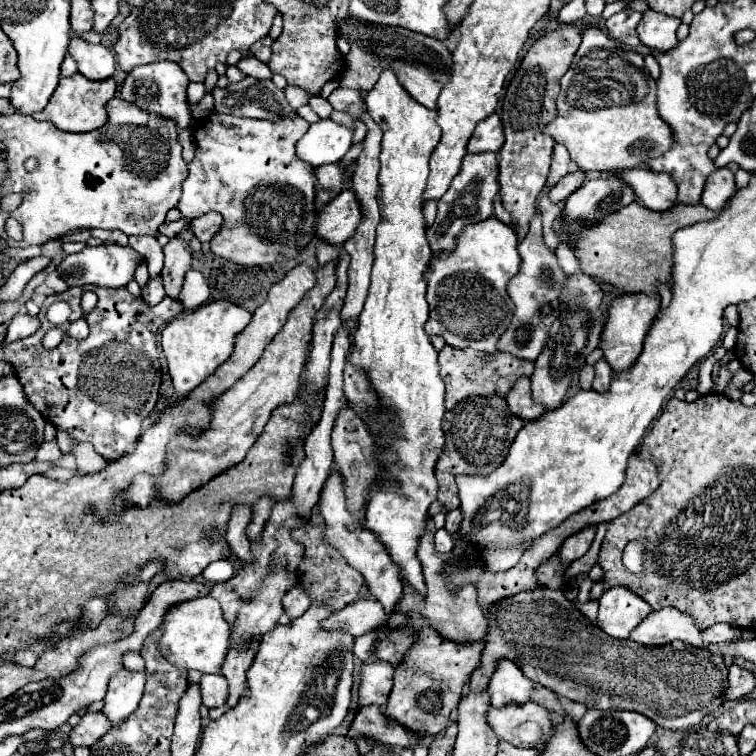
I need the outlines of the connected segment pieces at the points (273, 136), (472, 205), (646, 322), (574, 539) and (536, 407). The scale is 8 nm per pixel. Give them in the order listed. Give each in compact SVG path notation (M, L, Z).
M213 111L205 121L197 123L193 131L197 149L193 161L187 163L189 175L183 181L183 195L177 207L189 219L209 211L223 215L223 227L211 239L211 251L215 255L239 265L269 265L281 259L295 259L315 239L315 175L295 155L295 143L307 129L309 123L299 115L281 121L261 121Z
M485 151L485 153L465 153L461 161L459 173L453 177L447 193L439 199L439 211L435 223L427 231L427 239L431 245L431 251L445 251L453 247L453 241L457 241L457 235L463 231L463 227L483 221L493 215L493 197L499 191L497 183L497 153Z
M623 293L619 295L611 307L609 307L609 317L607 317L607 323L603 327L603 333L601 333L601 341L599 341L599 347L605 355L605 361L611 365L613 371L621 371L621 369L629 369L635 359L637 359L637 353L641 353L641 347L643 347L643 339L659 311L659 301L661 297L659 295L647 295L647 293Z
M587 527L587 529L583 529L583 531L579 531L579 533L571 535L571 537L567 537L565 543L559 549L561 563L563 565L571 565L575 559L583 557L587 553L593 537L595 537L595 527Z
M521 377L513 383L513 387L507 393L507 403L509 409L521 417L523 421L533 421L537 419L541 413L545 413L545 407L541 403L535 403L531 399L531 385L529 385L529 377Z

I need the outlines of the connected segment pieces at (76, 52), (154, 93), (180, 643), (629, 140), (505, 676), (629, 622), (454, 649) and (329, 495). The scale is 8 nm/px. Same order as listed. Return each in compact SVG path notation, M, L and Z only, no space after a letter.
M73 37L67 53L75 59L79 73L91 81L103 81L115 73L115 55L101 43L91 45L79 37Z
M159 61L153 65L135 67L135 71L131 71L125 77L125 83L121 87L121 97L125 101L137 105L143 111L149 111L149 113L175 121L175 125L179 129L189 129L191 111L189 111L189 101L187 101L187 85L189 85L189 79L179 65L173 65L169 61Z
M213 597L181 601L165 613L163 635L159 641L161 655L179 669L197 669L199 673L221 675L221 665L229 647L229 623L221 613L221 605Z
M587 27L583 31L583 43L561 79L557 117L547 127L543 127L543 133L551 135L555 143L565 145L571 161L577 163L577 167L585 173L597 171L605 175L607 171L645 167L649 159L663 155L673 143L673 133L669 131L669 125L657 115L655 89L655 79L645 69L643 57L637 51L623 51L623 45L617 45L617 41L607 37L599 27Z
M499 659L497 669L487 685L491 707L505 707L505 703L525 703L531 697L533 683L521 675L521 669L511 659Z
M613 587L603 593L603 599L599 599L597 627L615 639L629 639L629 633L651 611L649 603L633 595L633 591Z
M423 625L417 641L413 643L413 649L395 669L395 685L389 695L385 713L391 719L401 721L401 725L409 727L419 737L435 737L449 725L449 715L461 701L463 685L479 667L483 645L485 643L481 641L455 643L441 637L433 627Z
M331 473L321 489L317 507L325 519L325 531L323 531L323 541L329 543L331 547L335 547L363 577L365 583L371 591L371 595L383 605L385 613L393 611L393 605L403 597L403 585L399 579L399 571L397 567L393 567L389 555L385 553L385 549L373 539L371 533L363 531L359 523L353 521L353 517L349 517L349 511L345 507L345 495L343 495L343 483L341 477L337 473Z

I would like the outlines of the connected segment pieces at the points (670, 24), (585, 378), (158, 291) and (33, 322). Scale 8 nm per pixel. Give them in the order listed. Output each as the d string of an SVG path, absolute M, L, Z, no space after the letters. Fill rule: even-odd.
M647 9L643 13L641 23L637 25L637 33L643 45L647 45L649 49L657 49L657 51L669 51L677 45L677 37L675 31L681 25L681 19L677 17L669 17L669 15L661 15L657 11Z
M585 365L585 367L579 371L579 387L581 387L581 389L591 389L593 377L595 377L593 367L591 367L591 365Z
M161 277L149 279L149 285L143 289L143 299L145 299L145 303L149 303L149 307L153 307L153 305L157 305L163 297L165 297L165 291L163 291L163 281L161 281Z
M17 313L9 325L9 331L7 331L7 337L5 337L5 343L13 343L17 339L23 339L23 337L29 337L33 335L37 329L39 329L39 317L31 317L27 313Z

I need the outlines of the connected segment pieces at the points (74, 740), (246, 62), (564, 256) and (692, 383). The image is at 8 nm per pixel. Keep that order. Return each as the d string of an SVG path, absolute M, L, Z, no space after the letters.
M87 711L81 721L73 727L71 731L71 745L77 747L77 745L83 745L83 747L91 747L97 739L101 739L101 735L105 735L109 729L113 727L113 723L107 719L107 715L103 711L97 711L97 713L91 713Z
M243 57L239 63L237 63L237 69L243 73L243 75L249 75L249 77L255 77L255 79L271 79L273 73L269 71L269 67L265 63L261 63L259 59L255 57Z
M561 243L561 245L555 249L555 255L557 255L559 267L563 267L563 271L565 271L567 275L577 273L577 269L575 269L577 257L575 257L575 255L573 255L573 251L567 247L567 243Z
M695 365L695 367L689 369L689 373L685 375L681 387L683 389L697 389L697 385L699 385L699 365Z

